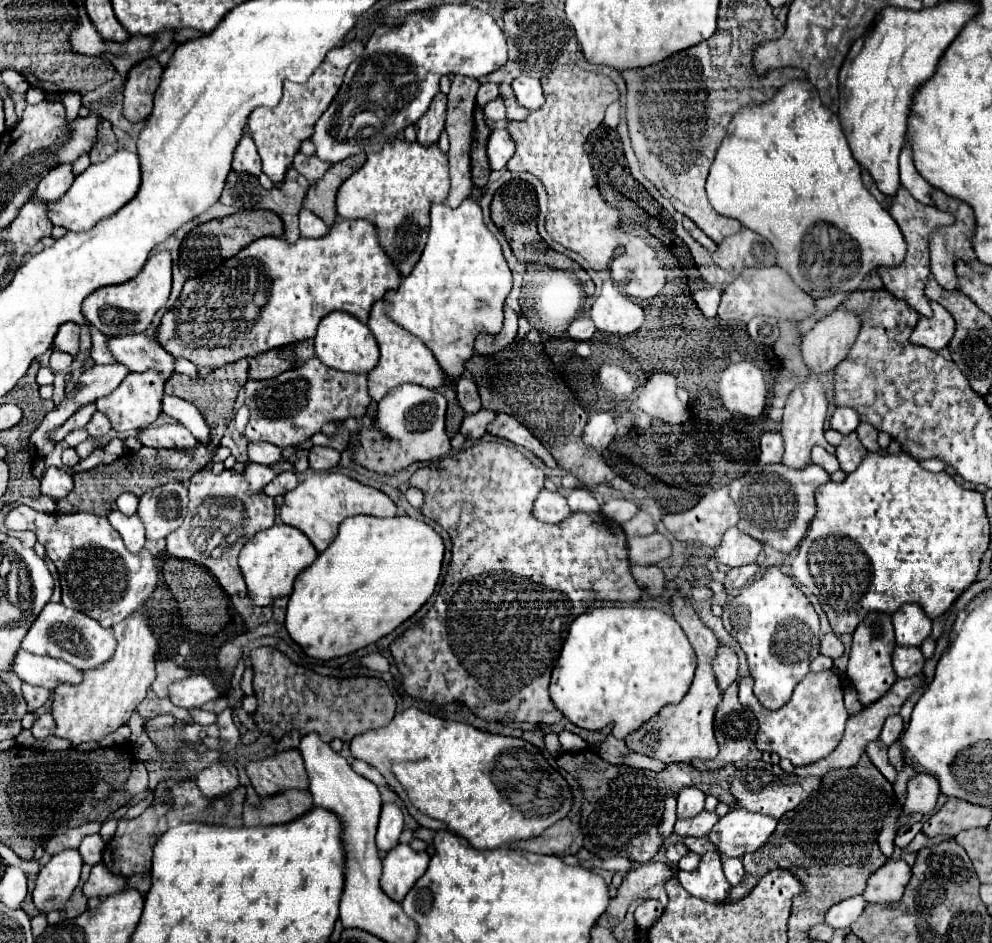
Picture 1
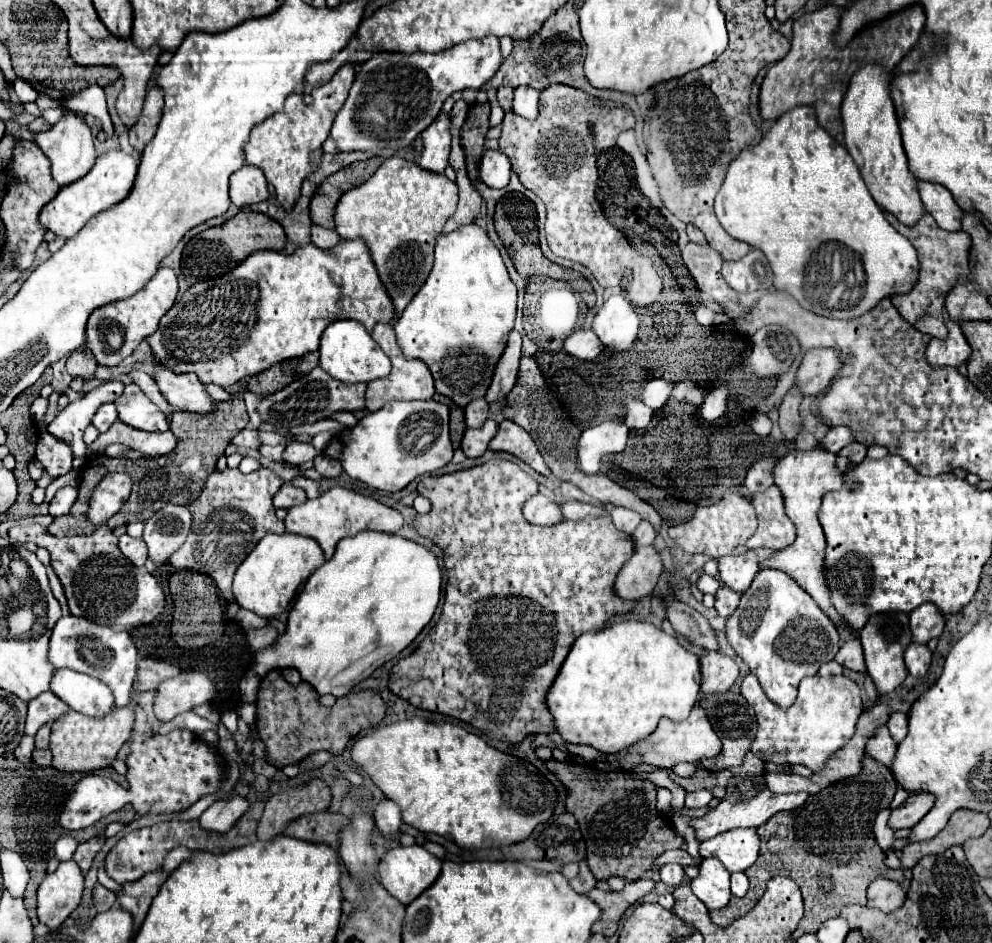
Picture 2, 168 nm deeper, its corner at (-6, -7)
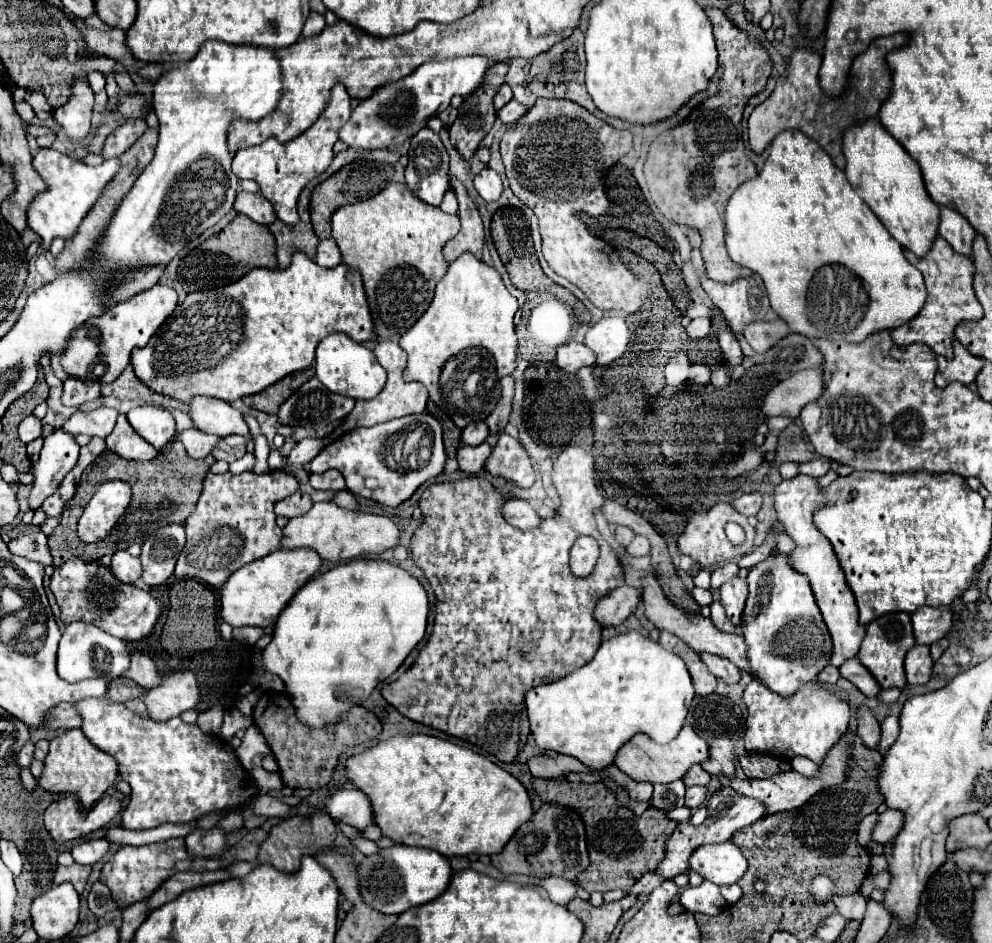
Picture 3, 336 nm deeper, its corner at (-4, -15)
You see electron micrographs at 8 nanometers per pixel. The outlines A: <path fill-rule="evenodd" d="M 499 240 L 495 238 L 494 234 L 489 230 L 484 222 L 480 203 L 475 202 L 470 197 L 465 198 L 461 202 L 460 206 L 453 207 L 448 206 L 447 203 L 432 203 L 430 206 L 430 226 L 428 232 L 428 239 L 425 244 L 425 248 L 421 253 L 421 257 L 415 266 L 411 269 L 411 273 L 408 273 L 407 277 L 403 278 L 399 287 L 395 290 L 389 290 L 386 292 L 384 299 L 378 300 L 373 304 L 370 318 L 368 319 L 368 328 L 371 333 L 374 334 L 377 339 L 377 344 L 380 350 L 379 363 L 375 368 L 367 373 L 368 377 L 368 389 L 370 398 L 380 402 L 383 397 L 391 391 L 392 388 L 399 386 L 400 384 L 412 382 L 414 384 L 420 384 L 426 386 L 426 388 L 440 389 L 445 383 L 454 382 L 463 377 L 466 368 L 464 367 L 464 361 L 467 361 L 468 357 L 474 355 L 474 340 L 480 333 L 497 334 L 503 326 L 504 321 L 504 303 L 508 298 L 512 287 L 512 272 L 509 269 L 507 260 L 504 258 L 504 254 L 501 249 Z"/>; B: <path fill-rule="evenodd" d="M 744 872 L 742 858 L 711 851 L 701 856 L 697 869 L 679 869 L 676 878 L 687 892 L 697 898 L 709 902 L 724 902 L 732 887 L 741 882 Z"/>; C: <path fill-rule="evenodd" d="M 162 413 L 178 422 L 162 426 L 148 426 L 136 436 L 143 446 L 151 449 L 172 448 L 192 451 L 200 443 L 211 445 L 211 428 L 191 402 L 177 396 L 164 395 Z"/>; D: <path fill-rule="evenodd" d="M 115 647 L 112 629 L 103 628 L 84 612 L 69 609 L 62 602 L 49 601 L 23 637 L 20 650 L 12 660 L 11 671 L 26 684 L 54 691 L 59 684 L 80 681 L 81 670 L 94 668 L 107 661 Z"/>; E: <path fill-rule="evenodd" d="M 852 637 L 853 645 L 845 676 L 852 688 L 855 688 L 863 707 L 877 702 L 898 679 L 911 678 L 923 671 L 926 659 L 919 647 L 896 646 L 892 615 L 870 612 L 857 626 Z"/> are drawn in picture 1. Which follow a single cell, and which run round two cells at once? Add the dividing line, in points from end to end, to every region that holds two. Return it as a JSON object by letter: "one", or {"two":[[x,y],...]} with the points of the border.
{"A":{"two":[[384,298],[387,303],[386,313],[396,323],[406,328],[424,343],[449,381]]},"B":{"two":[[720,854],[721,867],[731,887]]},"C":{"two":[[177,423],[184,425],[200,442]]},"D":{"two":[[20,649],[25,649],[39,655],[46,654],[64,659],[79,671]]},"E":{"two":[[896,646],[891,652],[891,664],[894,674],[898,678]]}}

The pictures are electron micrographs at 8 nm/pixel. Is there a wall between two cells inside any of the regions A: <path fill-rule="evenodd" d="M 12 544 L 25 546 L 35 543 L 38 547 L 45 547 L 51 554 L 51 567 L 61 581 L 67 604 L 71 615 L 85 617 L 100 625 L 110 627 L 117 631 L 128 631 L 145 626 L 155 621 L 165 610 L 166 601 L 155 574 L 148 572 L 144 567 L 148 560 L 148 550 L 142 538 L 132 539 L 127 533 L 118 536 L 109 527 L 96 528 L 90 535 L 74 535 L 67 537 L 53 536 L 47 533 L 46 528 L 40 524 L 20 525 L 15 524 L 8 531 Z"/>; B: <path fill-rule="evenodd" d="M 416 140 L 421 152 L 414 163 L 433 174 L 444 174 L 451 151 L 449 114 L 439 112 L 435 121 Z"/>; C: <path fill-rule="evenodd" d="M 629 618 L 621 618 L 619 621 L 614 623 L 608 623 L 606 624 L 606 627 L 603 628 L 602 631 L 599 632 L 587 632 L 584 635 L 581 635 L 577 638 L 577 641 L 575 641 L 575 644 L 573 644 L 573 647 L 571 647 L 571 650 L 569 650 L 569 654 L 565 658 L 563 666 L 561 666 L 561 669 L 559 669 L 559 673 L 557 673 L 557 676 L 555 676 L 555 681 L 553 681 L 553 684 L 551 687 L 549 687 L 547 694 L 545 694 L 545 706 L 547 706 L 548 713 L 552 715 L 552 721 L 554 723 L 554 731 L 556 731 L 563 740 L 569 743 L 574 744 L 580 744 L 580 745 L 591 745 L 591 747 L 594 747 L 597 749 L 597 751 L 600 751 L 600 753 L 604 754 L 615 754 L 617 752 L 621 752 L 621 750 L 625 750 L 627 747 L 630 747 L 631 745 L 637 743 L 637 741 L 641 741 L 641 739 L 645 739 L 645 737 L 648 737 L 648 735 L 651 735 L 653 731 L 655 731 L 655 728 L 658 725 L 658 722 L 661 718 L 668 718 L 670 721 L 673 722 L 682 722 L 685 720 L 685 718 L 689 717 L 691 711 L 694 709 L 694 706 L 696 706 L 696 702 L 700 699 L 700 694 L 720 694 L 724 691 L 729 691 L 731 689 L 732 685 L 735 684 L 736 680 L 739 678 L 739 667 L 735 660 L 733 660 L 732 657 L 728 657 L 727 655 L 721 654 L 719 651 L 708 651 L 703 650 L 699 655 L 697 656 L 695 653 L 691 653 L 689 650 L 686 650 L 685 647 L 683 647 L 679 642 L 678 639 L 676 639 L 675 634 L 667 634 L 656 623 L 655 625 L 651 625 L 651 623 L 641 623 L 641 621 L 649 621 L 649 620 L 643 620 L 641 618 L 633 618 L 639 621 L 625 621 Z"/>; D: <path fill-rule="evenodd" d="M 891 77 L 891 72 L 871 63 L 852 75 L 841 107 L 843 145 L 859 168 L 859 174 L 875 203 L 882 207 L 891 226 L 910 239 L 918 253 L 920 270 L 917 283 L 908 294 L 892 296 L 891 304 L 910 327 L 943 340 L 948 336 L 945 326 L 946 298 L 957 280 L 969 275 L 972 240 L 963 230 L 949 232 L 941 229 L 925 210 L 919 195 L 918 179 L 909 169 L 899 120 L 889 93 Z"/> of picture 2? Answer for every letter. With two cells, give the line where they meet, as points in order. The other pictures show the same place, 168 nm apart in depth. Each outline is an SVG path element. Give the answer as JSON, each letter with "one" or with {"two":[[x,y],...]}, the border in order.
{"A":{"two":[[118,538],[117,545],[120,552],[133,565],[143,567]]},"B":"one","C":{"two":[[698,656],[700,675],[700,693]]},"D":{"two":[[884,211],[890,212],[906,226],[913,226],[926,212]]}}

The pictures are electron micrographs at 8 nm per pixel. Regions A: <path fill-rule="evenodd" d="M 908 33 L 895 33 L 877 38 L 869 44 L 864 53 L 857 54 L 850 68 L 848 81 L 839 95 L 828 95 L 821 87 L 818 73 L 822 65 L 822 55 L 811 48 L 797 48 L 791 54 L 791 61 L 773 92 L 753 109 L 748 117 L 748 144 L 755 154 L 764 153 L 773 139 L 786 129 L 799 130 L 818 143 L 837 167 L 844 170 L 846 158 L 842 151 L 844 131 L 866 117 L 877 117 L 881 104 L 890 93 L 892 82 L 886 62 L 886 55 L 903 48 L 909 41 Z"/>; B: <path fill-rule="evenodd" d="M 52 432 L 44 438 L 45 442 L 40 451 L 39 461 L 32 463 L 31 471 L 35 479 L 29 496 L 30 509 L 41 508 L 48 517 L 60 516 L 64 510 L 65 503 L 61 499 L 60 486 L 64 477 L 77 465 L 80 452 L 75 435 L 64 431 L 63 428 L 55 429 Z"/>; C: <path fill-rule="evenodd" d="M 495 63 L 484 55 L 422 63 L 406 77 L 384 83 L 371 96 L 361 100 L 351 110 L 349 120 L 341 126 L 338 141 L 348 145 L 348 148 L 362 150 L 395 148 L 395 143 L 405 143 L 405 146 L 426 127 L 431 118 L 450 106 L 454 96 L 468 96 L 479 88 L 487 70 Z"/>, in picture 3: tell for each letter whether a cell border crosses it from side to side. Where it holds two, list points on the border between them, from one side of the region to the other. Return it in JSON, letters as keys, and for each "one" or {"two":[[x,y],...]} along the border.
{"A":"one","B":{"two":[[59,486],[40,504],[40,507]]},"C":"one"}

